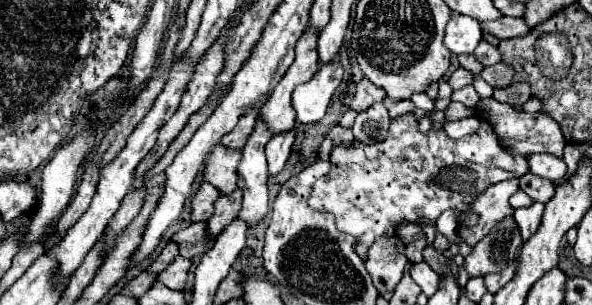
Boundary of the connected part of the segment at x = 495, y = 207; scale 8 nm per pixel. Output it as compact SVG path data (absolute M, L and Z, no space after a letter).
M510 178L506 182L498 182L496 186L484 190L472 204L472 210L480 216L480 222L474 228L460 228L458 230L460 238L466 240L470 246L474 246L490 232L492 226L496 226L496 222L512 216L514 208L510 206L508 200L514 192L520 190L518 182L520 182L518 178Z

